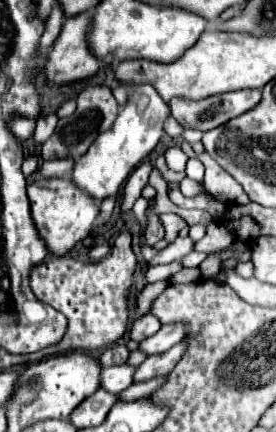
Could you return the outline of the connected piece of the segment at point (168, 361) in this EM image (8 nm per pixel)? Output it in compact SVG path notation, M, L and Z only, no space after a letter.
M180 341L178 345L174 345L172 349L158 353L158 355L150 355L140 367L138 373L134 375L134 381L148 381L152 377L160 377L160 375L168 375L176 363L182 359L182 355L188 349L188 341Z

